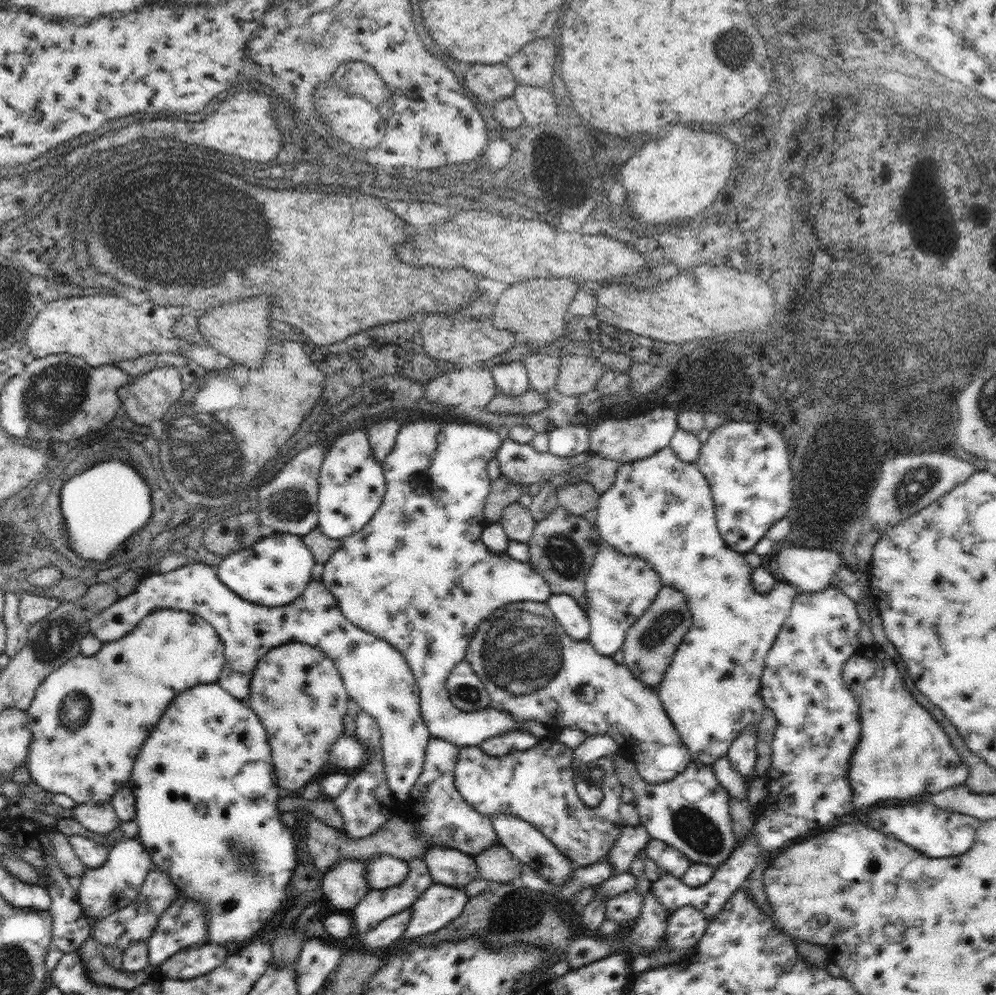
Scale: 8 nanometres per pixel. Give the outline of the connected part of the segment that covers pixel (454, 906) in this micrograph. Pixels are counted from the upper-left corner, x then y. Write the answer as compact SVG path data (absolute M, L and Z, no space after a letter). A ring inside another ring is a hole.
M433 882L407 908L411 910L411 918L397 946L445 928L451 920L455 920L463 912L465 904L467 904L465 890L457 890L457 888L449 888Z

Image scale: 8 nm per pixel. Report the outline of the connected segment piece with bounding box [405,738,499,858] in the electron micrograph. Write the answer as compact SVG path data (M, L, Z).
M429 738L427 740L427 752L425 752L425 762L423 762L423 772L411 786L409 798L405 804L409 806L409 812L413 816L413 832L417 834L417 840L425 844L425 850L429 848L451 848L459 850L467 856L479 856L487 848L499 846L493 820L487 816L481 816L475 812L467 800L457 792L455 788L455 764L457 764L457 752L453 744L439 740L439 738Z

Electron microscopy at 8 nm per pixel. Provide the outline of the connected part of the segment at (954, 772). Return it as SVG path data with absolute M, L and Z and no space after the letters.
M861 646L843 664L843 682L853 692L861 718L859 746L855 748L849 764L853 810L887 802L903 804L921 800L925 794L943 792L951 786L963 784L969 776L969 768L961 764L961 758L951 748L945 730L909 696L897 676L893 680L877 676L877 662L881 660L877 656L873 658L875 664L867 660L867 646Z

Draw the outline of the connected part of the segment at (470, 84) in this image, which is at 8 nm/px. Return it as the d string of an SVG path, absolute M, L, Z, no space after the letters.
M475 64L469 66L465 76L465 90L481 100L481 104L493 106L493 102L511 98L515 94L517 82L515 76L511 76L509 66L505 64Z

